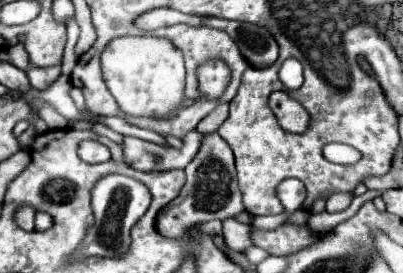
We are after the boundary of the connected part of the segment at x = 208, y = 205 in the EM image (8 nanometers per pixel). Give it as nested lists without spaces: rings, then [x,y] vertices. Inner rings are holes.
[[[218,104],[202,122],[200,130],[202,132],[214,132],[206,134],[200,152],[194,156],[194,164],[186,166],[186,184],[182,192],[168,202],[156,216],[156,230],[164,238],[180,238],[186,228],[198,222],[208,222],[208,220],[226,220],[234,218],[240,212],[244,212],[242,206],[242,194],[238,190],[238,180],[236,180],[236,168],[234,168],[234,156],[230,152],[230,146],[216,134],[218,126],[228,118],[228,108],[226,104]]]

